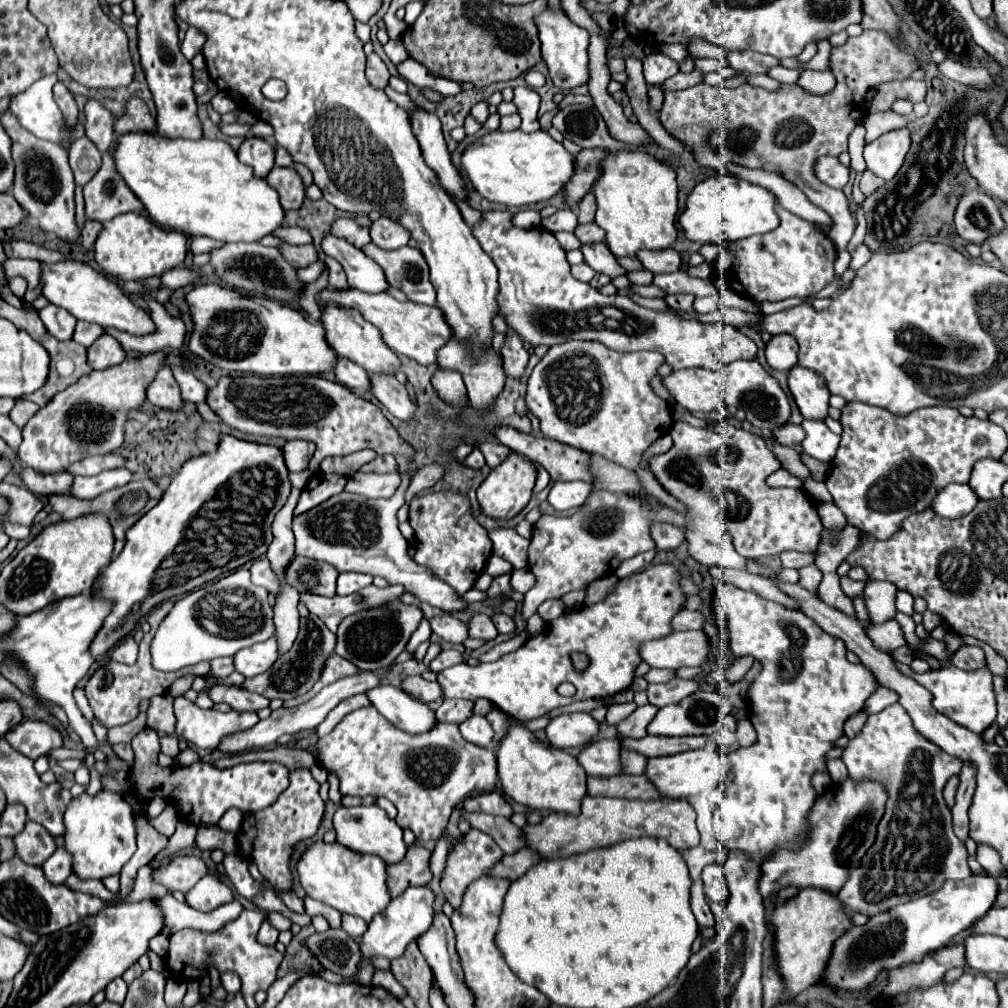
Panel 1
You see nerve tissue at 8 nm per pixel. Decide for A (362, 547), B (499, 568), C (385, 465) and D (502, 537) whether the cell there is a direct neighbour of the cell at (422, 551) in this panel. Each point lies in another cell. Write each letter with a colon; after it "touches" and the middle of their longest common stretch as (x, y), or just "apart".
A: touches (437, 576)
B: touches (486, 562)
C: apart
D: touches (491, 541)

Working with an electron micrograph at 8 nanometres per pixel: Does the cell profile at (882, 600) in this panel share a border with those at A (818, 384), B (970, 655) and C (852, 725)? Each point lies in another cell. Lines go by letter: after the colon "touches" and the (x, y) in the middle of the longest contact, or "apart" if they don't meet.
A: apart
B: apart
C: apart

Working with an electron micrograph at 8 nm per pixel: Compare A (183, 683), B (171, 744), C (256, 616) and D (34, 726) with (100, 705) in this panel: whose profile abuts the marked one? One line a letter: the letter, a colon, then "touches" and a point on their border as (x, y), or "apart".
A: touches (176, 679)
B: apart
C: touches (151, 644)
D: apart

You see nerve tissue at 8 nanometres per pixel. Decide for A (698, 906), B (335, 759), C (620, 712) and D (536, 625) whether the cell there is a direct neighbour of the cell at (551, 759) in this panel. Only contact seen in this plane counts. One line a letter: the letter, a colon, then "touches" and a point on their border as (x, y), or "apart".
A: apart
B: touches (497, 769)
C: apart
D: apart

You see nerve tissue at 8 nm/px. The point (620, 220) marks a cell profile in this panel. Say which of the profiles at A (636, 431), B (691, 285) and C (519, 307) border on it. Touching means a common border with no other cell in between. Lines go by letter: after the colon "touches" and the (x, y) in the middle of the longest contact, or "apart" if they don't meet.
A: apart
B: apart
C: apart

